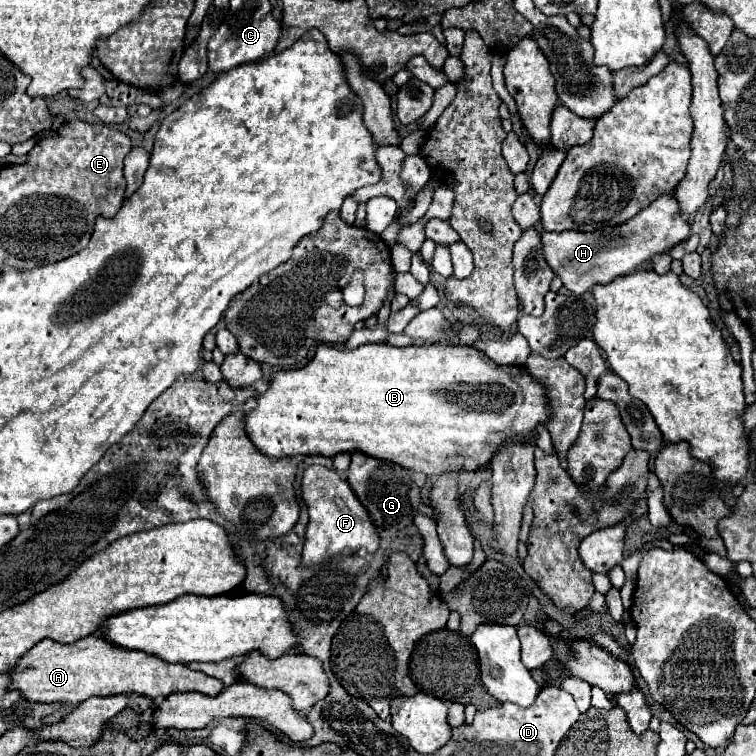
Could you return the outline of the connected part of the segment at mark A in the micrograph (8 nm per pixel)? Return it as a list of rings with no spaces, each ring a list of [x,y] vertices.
[[[88,635],[72,645],[62,645],[52,639],[36,643],[10,671],[10,689],[20,691],[24,699],[38,703],[82,703],[92,695],[106,697],[116,693],[138,693],[152,699],[166,699],[170,693],[200,691],[214,697],[224,689],[224,683],[202,671],[192,671],[184,663],[166,663],[156,655],[120,649],[106,639],[102,641],[98,635]]]

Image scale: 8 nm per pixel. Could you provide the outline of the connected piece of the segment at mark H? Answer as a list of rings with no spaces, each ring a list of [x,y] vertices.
[[[662,195],[652,201],[646,209],[642,209],[630,221],[594,231],[562,231],[562,233],[542,233],[544,255],[552,271],[562,279],[564,287],[574,295],[584,295],[596,283],[610,283],[620,275],[628,275],[636,271],[644,261],[650,261],[654,255],[666,253],[674,245],[682,243],[690,237],[690,223],[686,223],[678,211],[678,203],[672,195]]]

